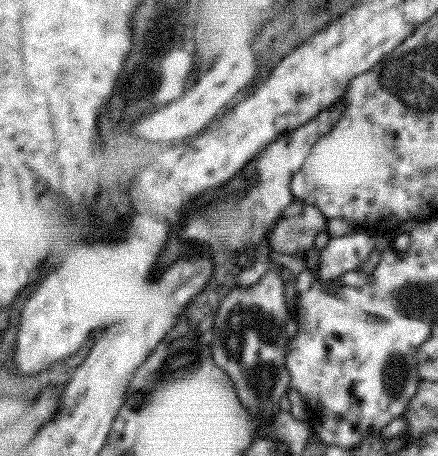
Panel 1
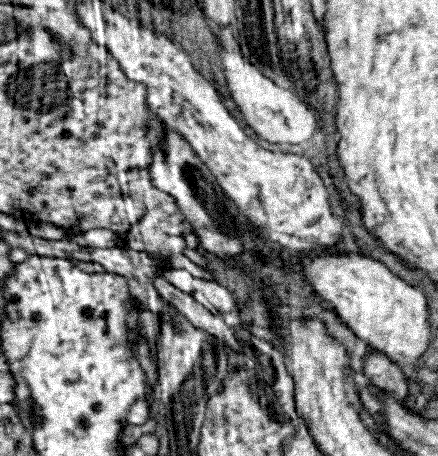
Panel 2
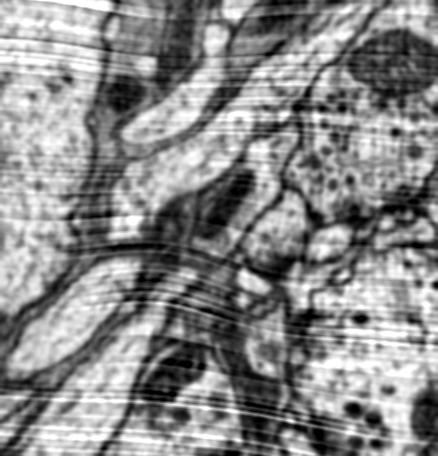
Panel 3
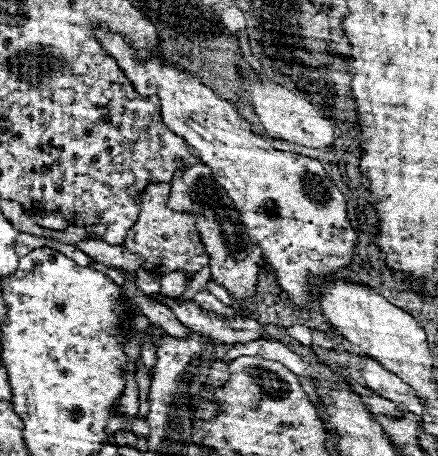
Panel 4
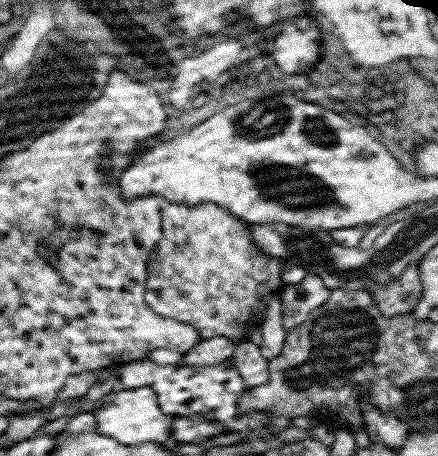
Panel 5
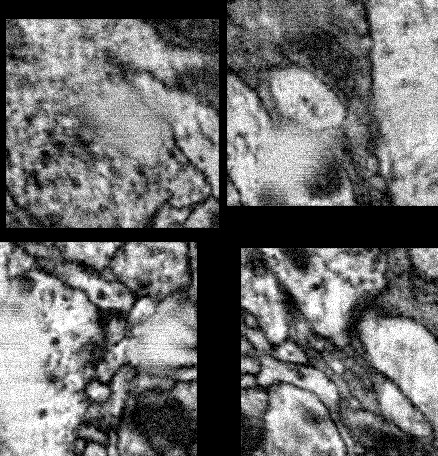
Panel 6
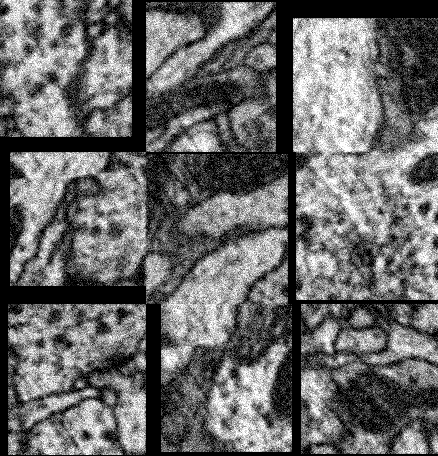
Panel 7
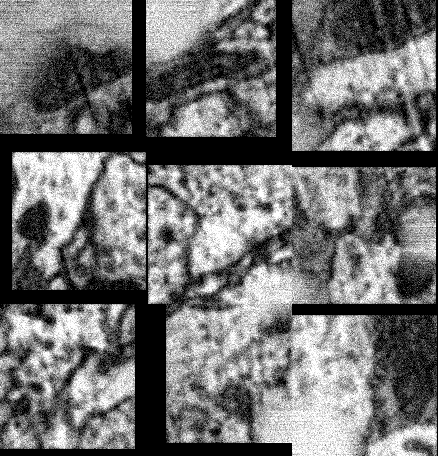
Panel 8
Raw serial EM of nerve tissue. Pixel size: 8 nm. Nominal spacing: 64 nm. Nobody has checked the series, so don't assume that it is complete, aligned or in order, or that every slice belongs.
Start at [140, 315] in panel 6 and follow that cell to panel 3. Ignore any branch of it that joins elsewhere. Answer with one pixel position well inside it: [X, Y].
[245, 279]

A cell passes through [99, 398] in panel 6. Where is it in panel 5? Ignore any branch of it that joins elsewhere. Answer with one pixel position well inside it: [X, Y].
[246, 359]

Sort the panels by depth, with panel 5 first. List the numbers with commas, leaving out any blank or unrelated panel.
5, 8, 7, 6, 4, 2, 3, 1

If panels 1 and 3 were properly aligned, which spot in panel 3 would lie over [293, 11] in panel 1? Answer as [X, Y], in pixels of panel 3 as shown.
[267, 14]

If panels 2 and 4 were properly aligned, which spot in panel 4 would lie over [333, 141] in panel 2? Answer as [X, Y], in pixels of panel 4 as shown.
[350, 155]

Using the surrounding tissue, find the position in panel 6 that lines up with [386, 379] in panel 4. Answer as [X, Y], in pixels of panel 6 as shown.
[405, 414]

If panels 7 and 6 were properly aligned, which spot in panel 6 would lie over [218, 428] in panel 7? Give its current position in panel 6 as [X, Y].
[382, 291]

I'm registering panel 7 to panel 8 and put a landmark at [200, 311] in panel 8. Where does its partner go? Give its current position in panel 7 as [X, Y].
[332, 160]

